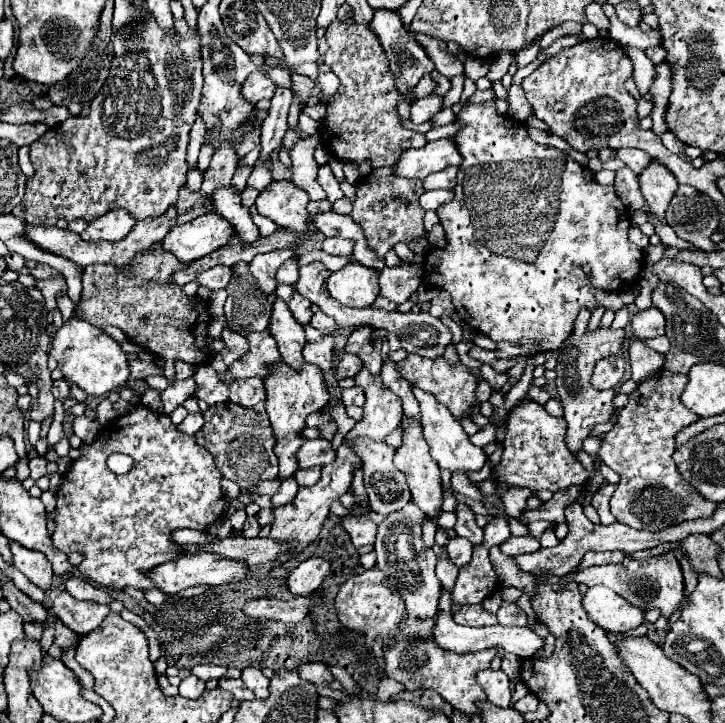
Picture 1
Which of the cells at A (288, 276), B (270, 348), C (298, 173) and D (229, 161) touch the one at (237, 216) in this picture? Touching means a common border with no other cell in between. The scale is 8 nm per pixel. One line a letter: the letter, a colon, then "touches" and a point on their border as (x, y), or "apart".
A: apart
B: apart
C: apart
D: touches (219, 185)

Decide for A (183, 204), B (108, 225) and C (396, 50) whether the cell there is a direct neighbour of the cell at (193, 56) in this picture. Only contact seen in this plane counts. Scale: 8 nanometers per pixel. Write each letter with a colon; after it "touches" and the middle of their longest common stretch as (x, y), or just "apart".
A: touches (178, 193)
B: touches (115, 208)
C: apart

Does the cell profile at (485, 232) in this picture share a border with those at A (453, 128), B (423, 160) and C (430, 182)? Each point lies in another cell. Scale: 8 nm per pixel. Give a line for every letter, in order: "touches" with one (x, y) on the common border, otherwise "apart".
A: touches (461, 127)
B: touches (459, 151)
C: touches (456, 177)

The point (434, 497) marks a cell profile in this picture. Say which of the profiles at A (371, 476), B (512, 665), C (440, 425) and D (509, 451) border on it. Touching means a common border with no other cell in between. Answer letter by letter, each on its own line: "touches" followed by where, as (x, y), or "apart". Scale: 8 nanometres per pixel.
A: touches (403, 474)
B: apart
C: touches (428, 447)
D: apart

